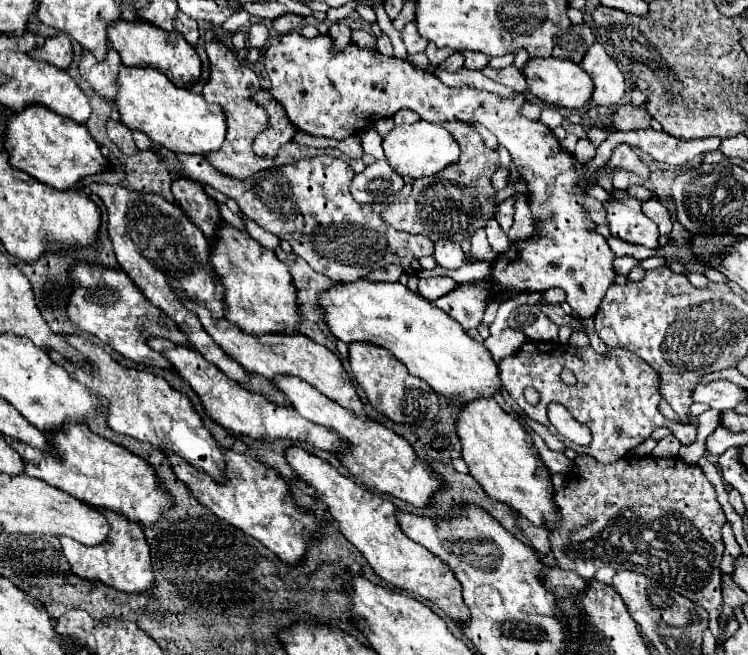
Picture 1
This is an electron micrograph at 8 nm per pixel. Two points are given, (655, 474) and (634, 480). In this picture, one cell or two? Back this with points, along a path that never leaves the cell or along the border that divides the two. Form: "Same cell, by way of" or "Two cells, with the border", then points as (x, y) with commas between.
Same cell, by way of (645, 482)

